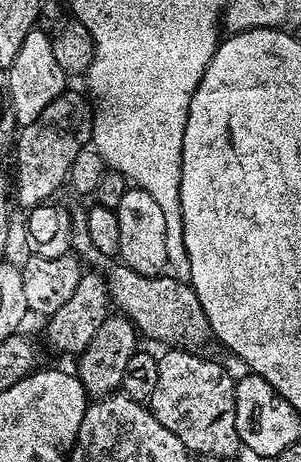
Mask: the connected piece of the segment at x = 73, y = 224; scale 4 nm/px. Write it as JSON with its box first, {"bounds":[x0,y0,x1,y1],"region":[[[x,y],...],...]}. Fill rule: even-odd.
{"bounds":[69,210,214,353],"region":[[[84,210],[72,212],[69,232],[72,254],[105,279],[112,306],[120,314],[126,315],[144,338],[146,335],[157,343],[169,343],[165,345],[194,353],[204,352],[206,350],[204,347],[214,342],[207,313],[203,313],[203,305],[199,305],[195,289],[190,287],[186,280],[176,278],[169,273],[143,277],[114,256],[99,253],[99,249],[95,249],[95,244],[91,242],[91,235],[87,233]]]}

